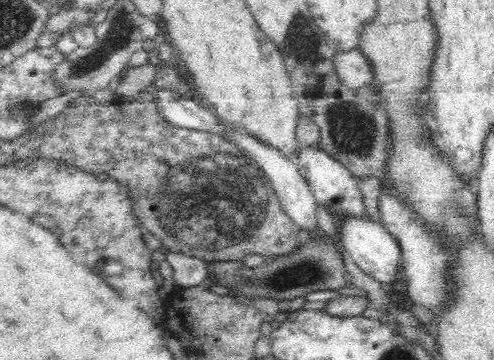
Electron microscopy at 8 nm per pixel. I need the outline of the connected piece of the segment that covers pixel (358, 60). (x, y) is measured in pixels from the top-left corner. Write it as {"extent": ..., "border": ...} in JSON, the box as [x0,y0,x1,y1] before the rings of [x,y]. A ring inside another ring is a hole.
{"extent":[334,49,373,90],"border":[[[358,49],[337,52],[334,56],[334,66],[341,85],[349,89],[357,90],[373,82],[373,67]]]}

